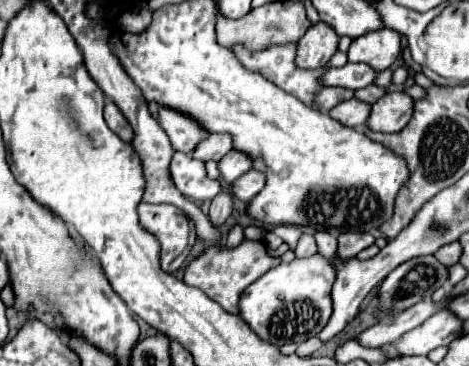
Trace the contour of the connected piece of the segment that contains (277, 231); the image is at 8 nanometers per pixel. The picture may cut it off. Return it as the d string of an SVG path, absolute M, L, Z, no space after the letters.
M285 224L275 226L275 228L271 228L269 232L275 234L275 236L279 236L279 238L283 238L283 240L291 246L291 250L295 248L295 244L297 244L297 240L299 240L299 236L301 236L301 228L297 228L297 226L285 226Z

